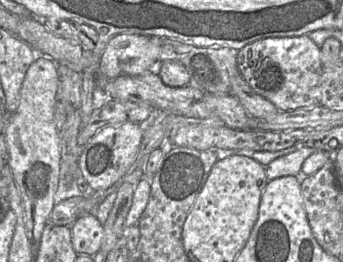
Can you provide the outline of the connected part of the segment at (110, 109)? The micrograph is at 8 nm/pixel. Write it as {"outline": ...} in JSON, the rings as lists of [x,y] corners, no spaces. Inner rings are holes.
{"outline":[[[99,87],[95,89],[93,104],[92,115],[79,132],[77,138],[79,146],[85,146],[90,138],[105,126],[125,122],[142,123],[154,111],[154,108],[147,103],[119,101],[109,98]]]}

